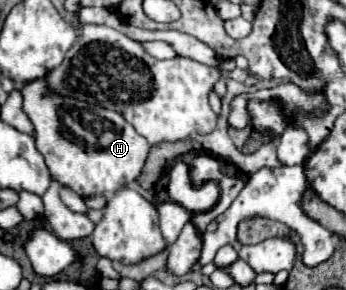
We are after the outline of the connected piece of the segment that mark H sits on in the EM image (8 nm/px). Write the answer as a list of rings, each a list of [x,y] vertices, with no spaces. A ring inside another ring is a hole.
[[[46,78],[26,82],[20,92],[24,98],[22,108],[34,124],[36,148],[46,158],[46,166],[58,184],[82,198],[92,198],[116,192],[138,178],[150,146],[118,112],[74,100],[72,96],[60,96],[50,90]]]

